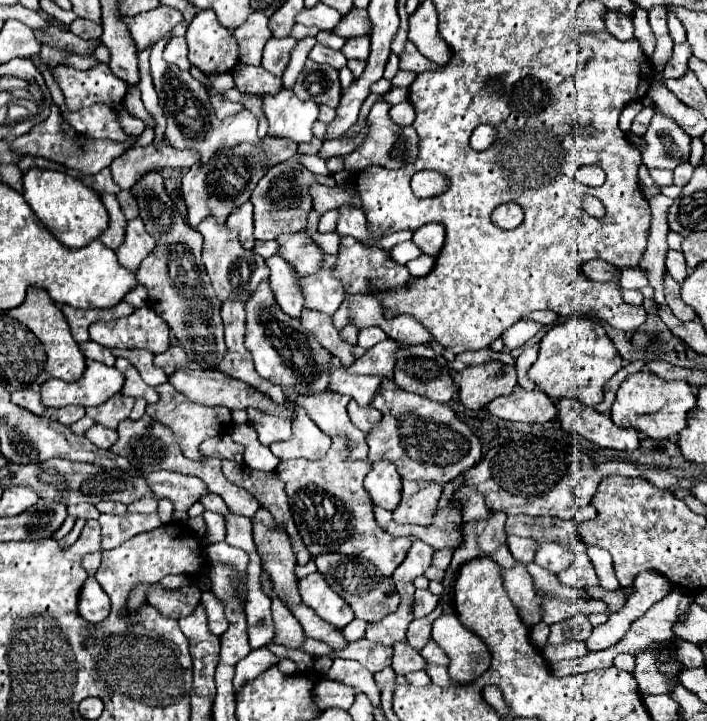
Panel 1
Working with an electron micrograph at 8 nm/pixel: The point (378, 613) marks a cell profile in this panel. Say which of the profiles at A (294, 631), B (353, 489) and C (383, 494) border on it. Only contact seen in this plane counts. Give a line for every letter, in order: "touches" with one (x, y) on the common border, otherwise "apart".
A: apart
B: touches (358, 556)
C: apart

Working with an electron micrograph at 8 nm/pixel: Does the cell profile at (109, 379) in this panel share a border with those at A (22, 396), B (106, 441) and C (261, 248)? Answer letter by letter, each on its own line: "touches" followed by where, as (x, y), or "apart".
A: touches (40, 397)
B: apart
C: apart

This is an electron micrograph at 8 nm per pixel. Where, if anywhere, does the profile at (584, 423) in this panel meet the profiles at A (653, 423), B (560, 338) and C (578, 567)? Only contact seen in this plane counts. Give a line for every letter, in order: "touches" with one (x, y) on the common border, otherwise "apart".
A: touches (623, 427)
B: touches (578, 400)
C: apart

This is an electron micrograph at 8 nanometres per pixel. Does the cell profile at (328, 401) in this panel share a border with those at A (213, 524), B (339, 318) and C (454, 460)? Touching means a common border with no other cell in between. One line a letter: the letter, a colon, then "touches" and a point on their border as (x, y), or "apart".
A: apart
B: apart
C: touches (368, 446)

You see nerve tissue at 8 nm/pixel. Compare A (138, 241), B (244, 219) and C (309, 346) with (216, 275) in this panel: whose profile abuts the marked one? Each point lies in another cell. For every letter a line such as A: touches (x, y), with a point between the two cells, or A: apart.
A: apart
B: touches (237, 238)
C: touches (255, 290)

